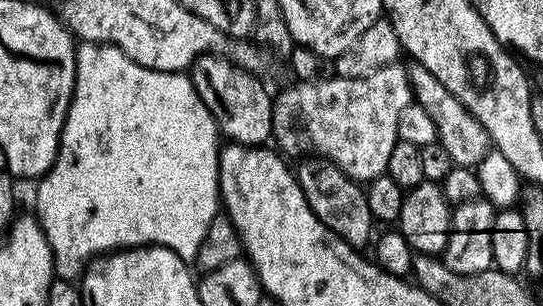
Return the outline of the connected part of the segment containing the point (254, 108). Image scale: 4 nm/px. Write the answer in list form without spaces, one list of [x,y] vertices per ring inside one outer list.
[[[204,54],[189,67],[189,77],[197,96],[209,108],[219,123],[224,139],[240,142],[242,146],[261,146],[271,138],[273,128],[272,95],[267,95],[262,77],[250,74],[236,66],[230,58],[217,54]]]

